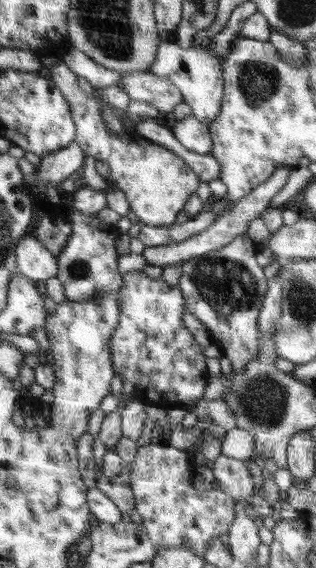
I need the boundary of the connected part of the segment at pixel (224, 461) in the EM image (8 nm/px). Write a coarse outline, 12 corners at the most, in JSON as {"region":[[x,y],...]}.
{"region":[[221,454],[213,474],[223,492],[240,499],[255,494],[244,461]]}

